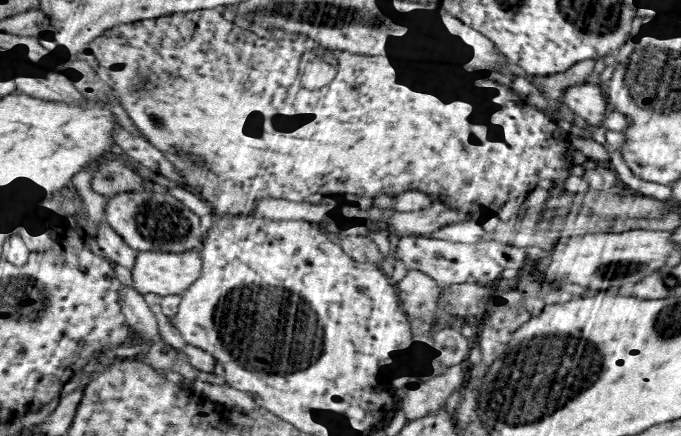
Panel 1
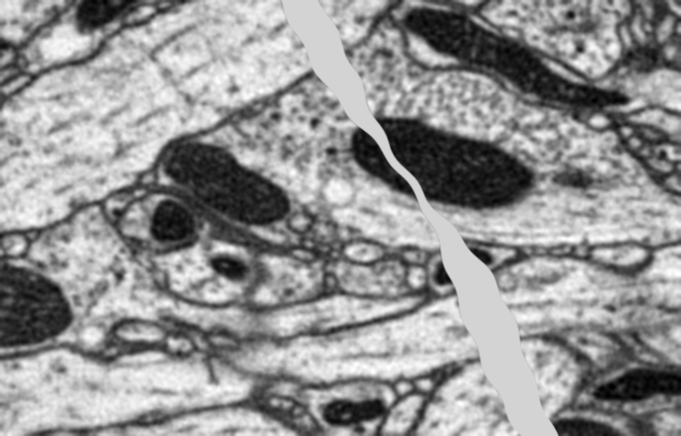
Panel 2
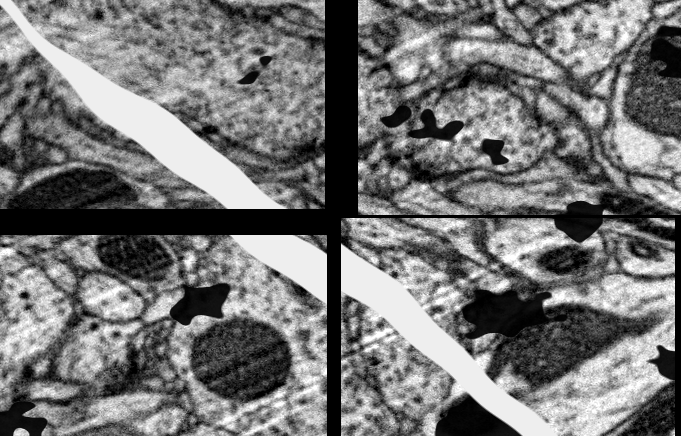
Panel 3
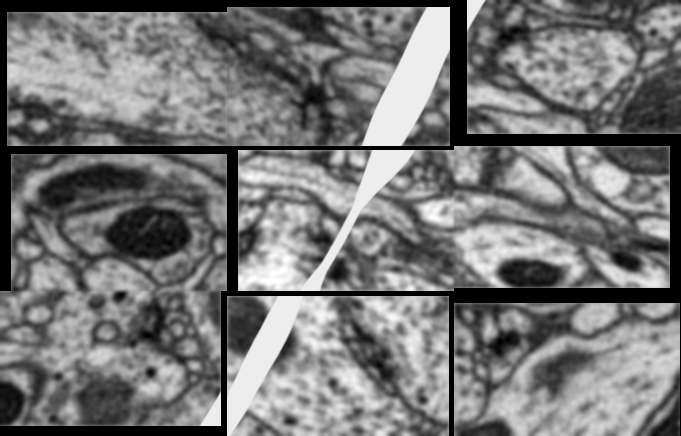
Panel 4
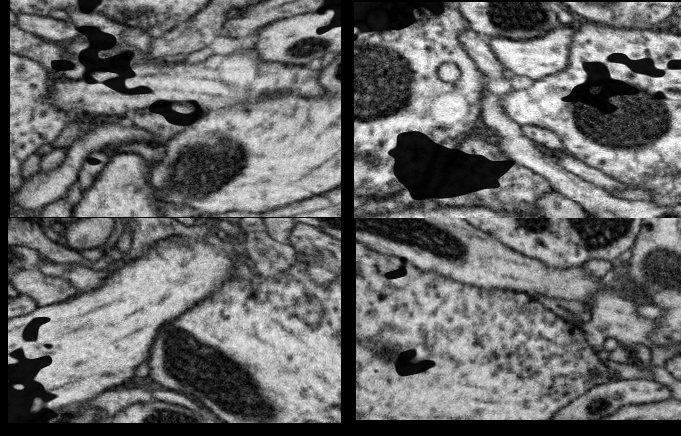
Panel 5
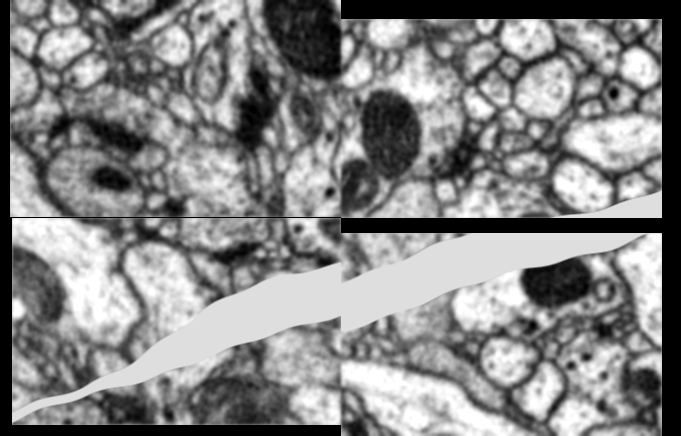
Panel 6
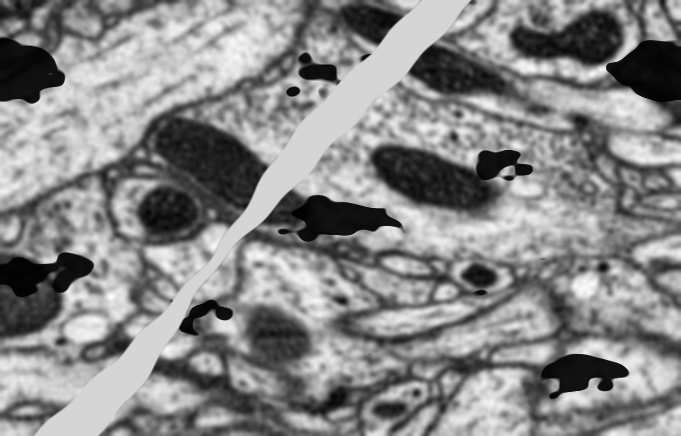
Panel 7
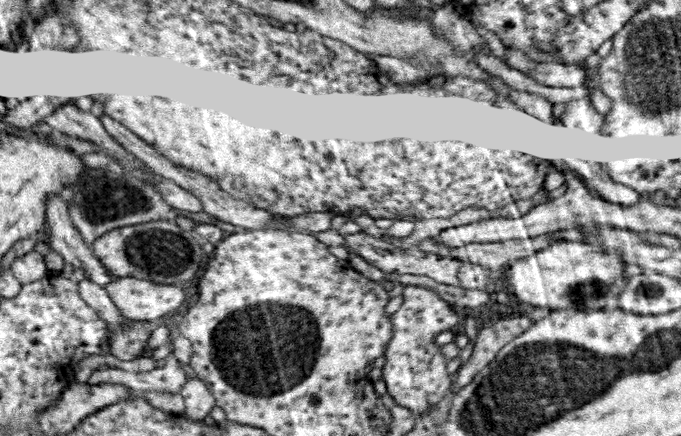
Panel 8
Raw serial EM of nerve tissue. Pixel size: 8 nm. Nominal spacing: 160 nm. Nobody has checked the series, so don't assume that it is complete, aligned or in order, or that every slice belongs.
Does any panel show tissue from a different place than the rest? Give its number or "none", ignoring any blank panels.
6

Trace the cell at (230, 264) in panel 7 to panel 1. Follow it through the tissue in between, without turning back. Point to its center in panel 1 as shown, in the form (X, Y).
(165, 275)

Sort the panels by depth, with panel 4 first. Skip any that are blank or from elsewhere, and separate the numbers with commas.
4, 3, 8, 1, 5, 7, 2

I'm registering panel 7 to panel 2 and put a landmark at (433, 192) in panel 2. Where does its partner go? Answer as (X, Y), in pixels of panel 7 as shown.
(453, 217)

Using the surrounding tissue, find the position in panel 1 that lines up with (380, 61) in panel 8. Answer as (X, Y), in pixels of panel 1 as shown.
(378, 59)

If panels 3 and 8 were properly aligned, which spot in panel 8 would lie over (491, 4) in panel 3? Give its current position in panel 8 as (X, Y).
(457, 21)

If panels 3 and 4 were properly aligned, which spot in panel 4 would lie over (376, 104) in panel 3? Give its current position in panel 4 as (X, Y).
(335, 114)

